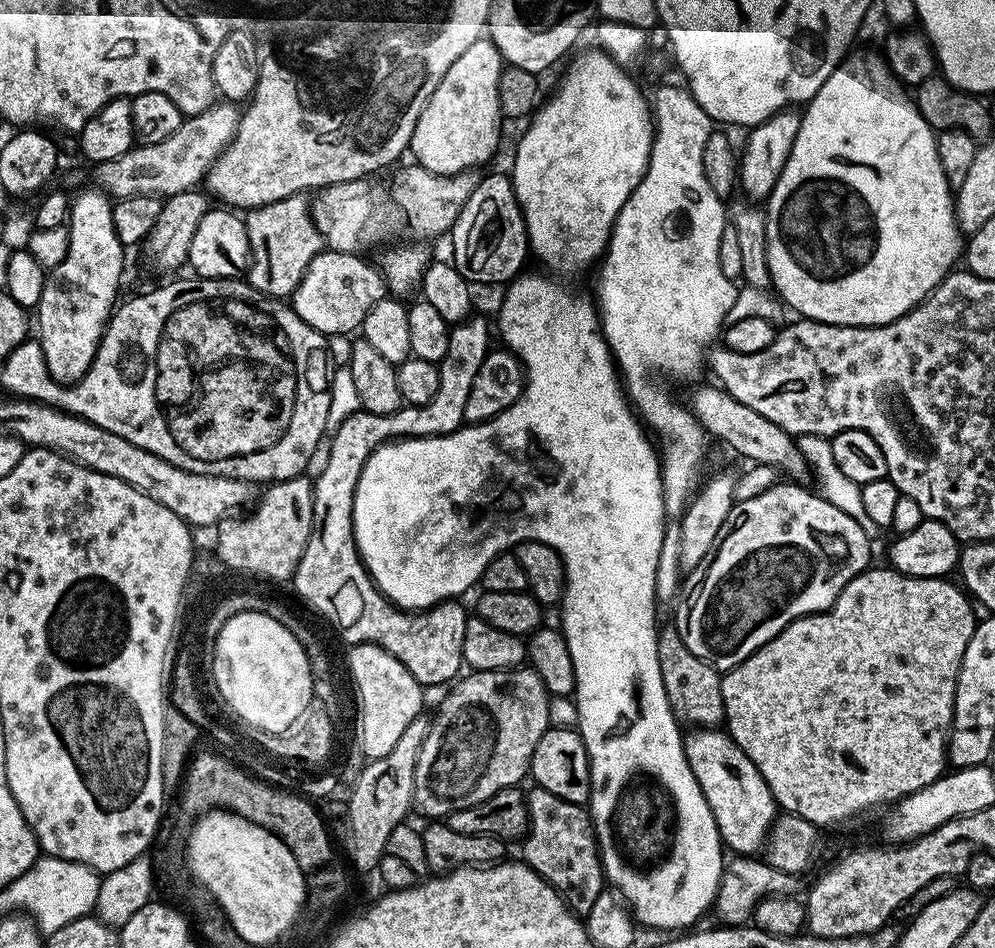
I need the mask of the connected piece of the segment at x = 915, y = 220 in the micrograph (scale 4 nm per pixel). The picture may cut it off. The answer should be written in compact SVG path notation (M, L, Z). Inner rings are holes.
M879 51L855 52L840 61L830 78L822 82L820 89L803 109L798 138L794 138L794 150L790 150L790 158L774 190L768 195L764 221L771 287L789 309L792 307L805 320L874 328L878 324L892 324L918 307L944 281L945 276L957 267L962 256L962 233L956 225L954 190L946 182L946 174L942 174L942 162L938 162L936 132L928 125L926 118L922 118L915 99L909 93L908 96L904 93L907 92L905 85L888 69L888 61Z

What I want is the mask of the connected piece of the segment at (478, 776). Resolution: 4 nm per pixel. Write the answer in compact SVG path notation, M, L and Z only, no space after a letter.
M521 666L519 668L507 668L506 670L494 670L493 672L472 672L463 678L457 679L451 685L452 693L445 698L440 704L440 709L436 712L436 717L431 717L428 733L420 747L418 754L418 762L414 770L414 798L412 799L415 811L421 812L424 816L432 816L428 818L446 818L454 810L462 810L466 806L474 806L486 802L486 798L490 798L494 794L498 794L498 790L506 790L507 788L517 787L523 776L529 775L532 766L532 755L534 754L534 746L538 746L538 738L542 738L542 734L550 726L548 721L548 702L550 693L548 687L542 682L542 678L532 669L531 666Z

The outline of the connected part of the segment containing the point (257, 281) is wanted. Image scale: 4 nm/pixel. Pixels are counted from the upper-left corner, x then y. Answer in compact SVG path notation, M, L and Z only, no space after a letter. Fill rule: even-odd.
M297 194L264 204L261 208L253 208L247 213L246 223L252 251L252 258L246 269L247 283L264 296L291 297L298 282L302 282L312 259L326 248L320 231L312 221L309 197Z

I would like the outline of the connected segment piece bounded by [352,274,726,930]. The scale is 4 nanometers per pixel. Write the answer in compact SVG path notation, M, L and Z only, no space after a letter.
M527 274L517 276L515 280L511 281L511 283L503 289L503 292L504 301L500 304L500 336L506 343L508 343L505 344L507 351L513 352L524 366L524 374L526 377L524 392L514 402L514 406L502 410L502 414L498 414L493 420L488 420L485 424L468 424L467 426L461 427L458 433L458 439L461 440L461 444L456 441L457 437L455 435L410 436L391 442L385 442L381 444L379 448L375 448L375 450L372 451L372 455L368 457L366 466L358 478L358 486L356 487L356 494L354 496L352 532L355 534L356 538L356 548L360 551L360 559L364 561L364 566L368 569L368 574L372 577L372 581L374 581L377 588L380 589L380 593L388 599L389 604L394 604L397 608L403 608L405 610L433 608L435 604L442 604L445 600L456 600L457 598L460 598L460 595L462 595L467 588L472 588L475 584L477 587L477 585L481 583L486 566L490 566L490 562L493 558L502 555L504 552L515 549L516 545L521 544L523 540L537 540L538 542L542 542L547 548L552 548L559 554L564 563L564 579L566 583L564 585L564 598L558 608L558 611L560 611L560 621L558 621L558 624L566 638L566 646L570 646L570 658L574 662L574 674L576 675L574 701L576 703L577 718L579 720L578 731L580 737L584 740L584 745L588 751L588 773L590 774L590 782L592 783L590 789L590 811L592 814L592 824L596 828L596 844L600 847L600 861L604 867L604 879L617 893L619 893L622 897L623 903L630 909L631 915L635 917L641 925L644 923L648 928L680 928L676 930L688 930L695 925L692 923L694 923L695 920L707 910L707 908L709 911L709 909L711 909L716 903L716 892L720 888L720 879L722 878L722 874L726 867L726 849L720 839L718 826L714 822L714 814L710 810L710 806L706 802L706 798L702 794L702 790L694 778L694 774L686 762L682 728L678 723L675 714L672 713L672 707L666 698L666 690L662 686L662 670L658 666L658 642L656 641L658 635L658 623L656 624L656 610L658 610L658 603L655 594L655 572L658 570L658 558L661 553L663 534L666 525L666 517L664 515L664 483L660 477L662 460L658 454L656 457L656 448L650 441L648 441L648 436L644 433L644 430L646 431L645 425L642 423L641 417L634 411L633 405L630 403L630 400L626 395L626 389L622 383L622 376L618 371L618 365L613 357L612 351L608 348L608 343L604 337L604 330L600 326L600 314L597 305L594 303L593 297L591 295L575 296L566 285L559 284L558 281L551 280L548 276L527 276Z

